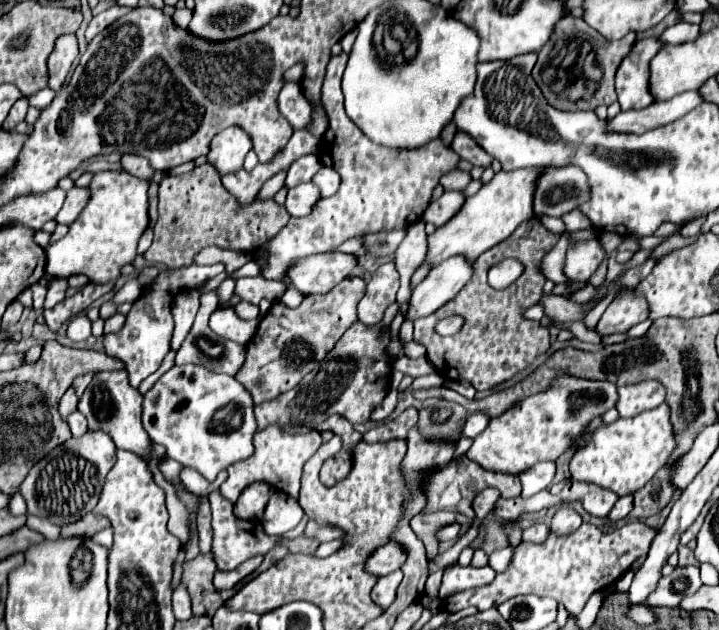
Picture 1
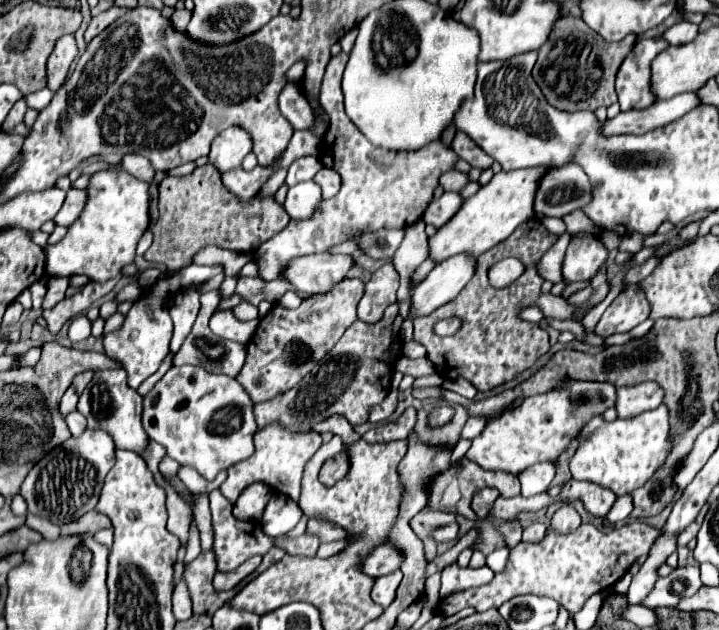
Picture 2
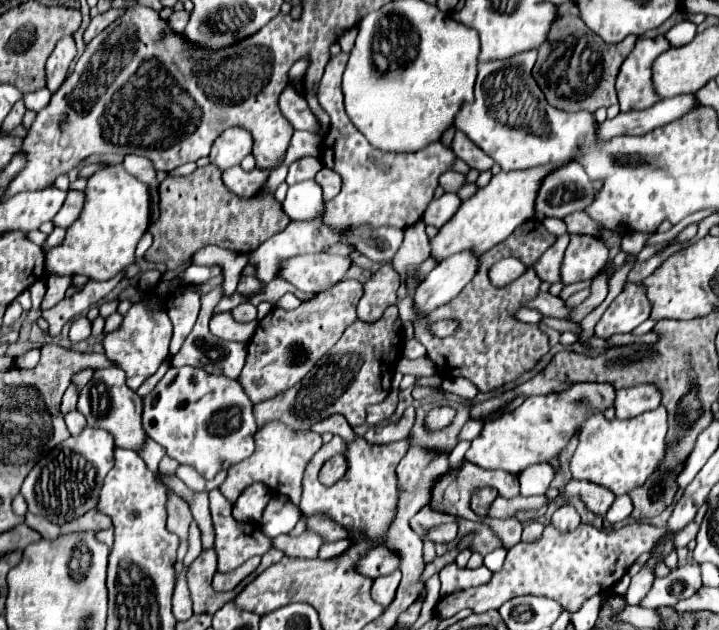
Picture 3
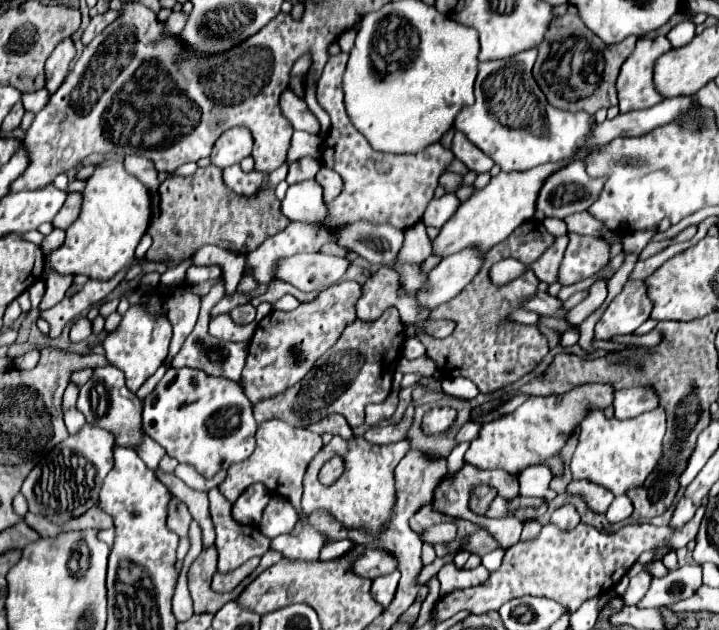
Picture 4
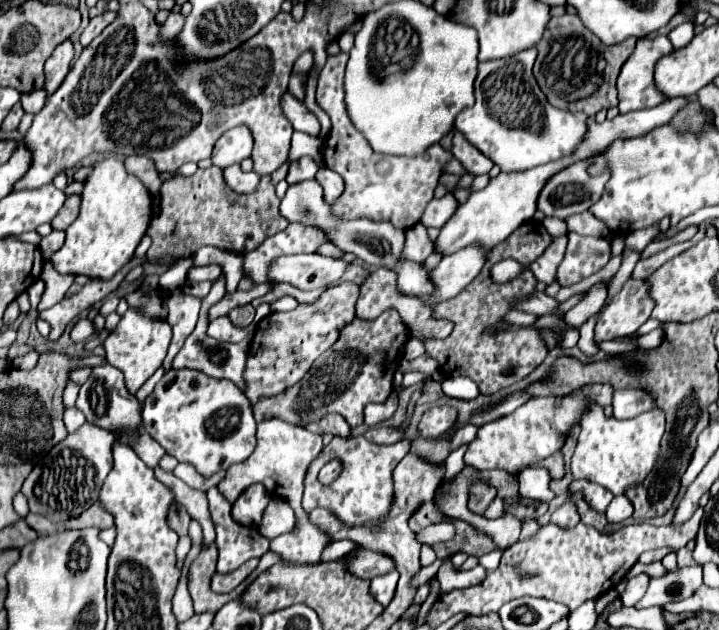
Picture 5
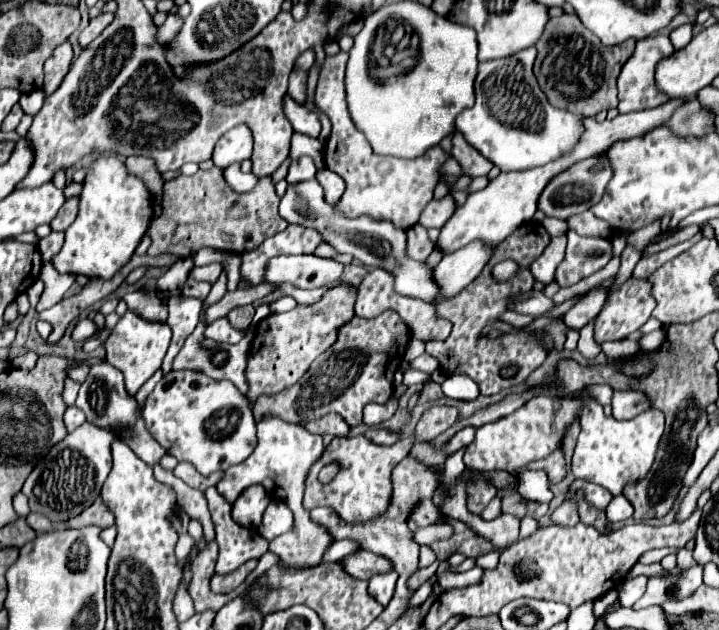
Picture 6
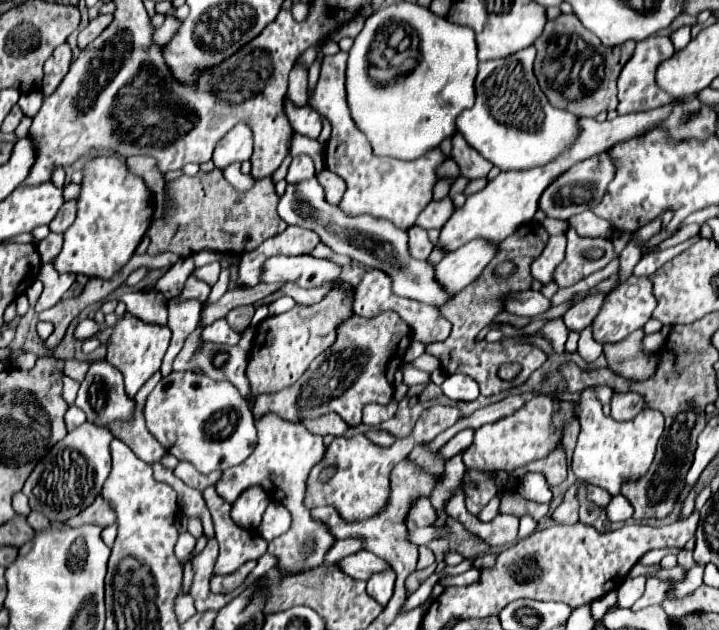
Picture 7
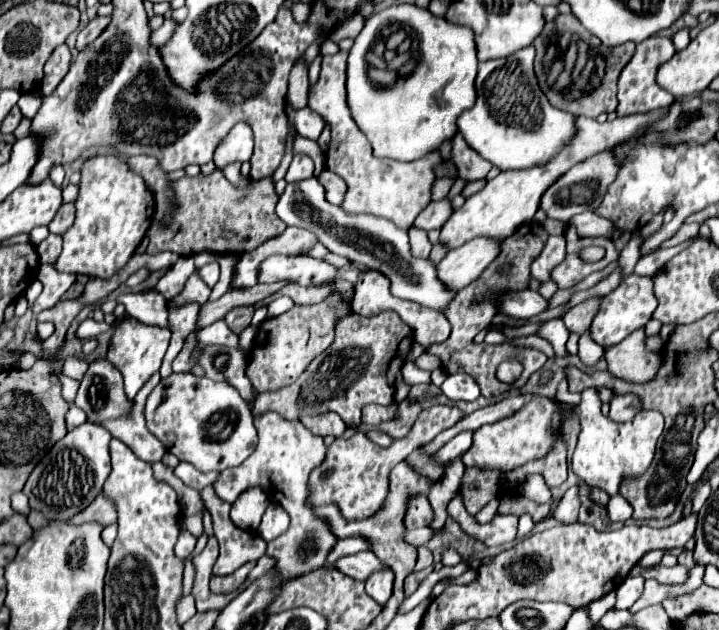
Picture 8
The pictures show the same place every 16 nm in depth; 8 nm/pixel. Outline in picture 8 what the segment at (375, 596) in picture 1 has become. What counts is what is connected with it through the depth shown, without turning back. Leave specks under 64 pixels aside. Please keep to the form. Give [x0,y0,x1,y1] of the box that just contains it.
[366,568,392,606]

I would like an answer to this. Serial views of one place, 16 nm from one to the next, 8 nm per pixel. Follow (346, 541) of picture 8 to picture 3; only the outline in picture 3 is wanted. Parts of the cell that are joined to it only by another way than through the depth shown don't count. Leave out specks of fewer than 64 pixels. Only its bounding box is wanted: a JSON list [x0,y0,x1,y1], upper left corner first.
[320,540,350,560]

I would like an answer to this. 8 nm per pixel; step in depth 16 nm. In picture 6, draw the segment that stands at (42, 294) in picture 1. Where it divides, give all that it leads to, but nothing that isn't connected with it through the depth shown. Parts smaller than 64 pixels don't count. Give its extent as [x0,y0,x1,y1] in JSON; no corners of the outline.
[26,279,44,308]

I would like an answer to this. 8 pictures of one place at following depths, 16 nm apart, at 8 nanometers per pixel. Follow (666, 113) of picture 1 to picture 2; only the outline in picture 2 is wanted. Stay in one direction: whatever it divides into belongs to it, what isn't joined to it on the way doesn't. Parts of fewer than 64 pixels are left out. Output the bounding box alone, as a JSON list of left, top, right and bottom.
[602,94,700,136]

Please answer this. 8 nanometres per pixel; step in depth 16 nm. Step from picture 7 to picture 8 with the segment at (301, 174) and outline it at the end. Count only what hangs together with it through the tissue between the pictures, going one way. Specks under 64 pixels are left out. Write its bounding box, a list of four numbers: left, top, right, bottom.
[286,154,314,182]

